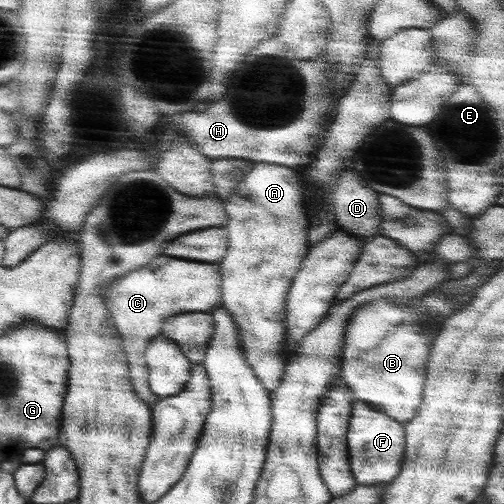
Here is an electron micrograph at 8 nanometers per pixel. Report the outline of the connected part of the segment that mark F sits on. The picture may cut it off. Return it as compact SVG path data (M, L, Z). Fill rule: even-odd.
M358 402L353 411L350 427L347 432L347 446L351 453L351 470L360 485L394 480L402 470L406 458L405 424L387 416L379 410L372 410L368 404ZM356 414L356 416L354 416Z

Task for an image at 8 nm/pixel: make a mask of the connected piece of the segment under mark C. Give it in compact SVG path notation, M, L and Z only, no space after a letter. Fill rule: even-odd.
M162 254L159 258L152 260L148 267L143 267L130 275L110 284L106 288L107 308L113 316L119 332L123 335L127 353L129 356L132 372L132 382L142 400L146 400L150 406L158 404L161 396L156 395L151 387L151 368L147 361L147 352L151 342L159 336L164 336L164 326L168 319L174 316L182 316L190 312L212 313L224 305L223 281L224 273L221 263L206 263L200 261L180 260L167 254Z

